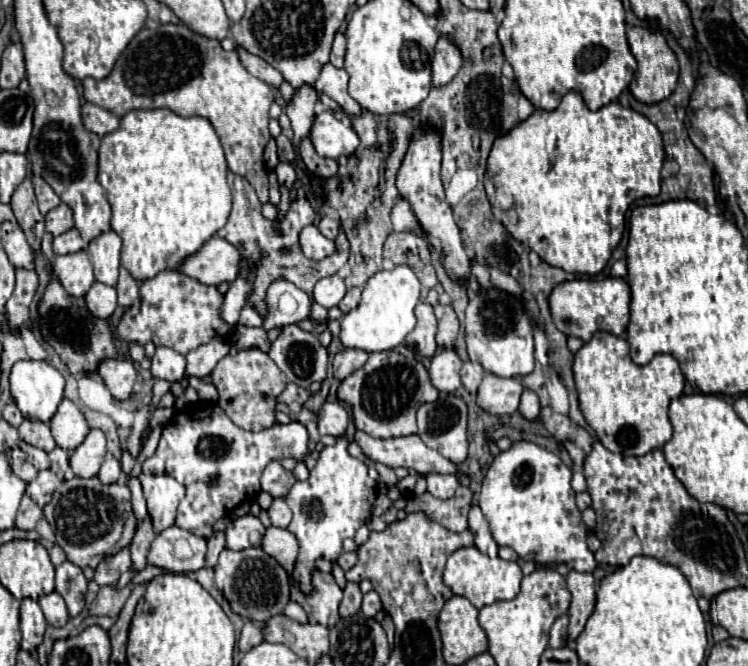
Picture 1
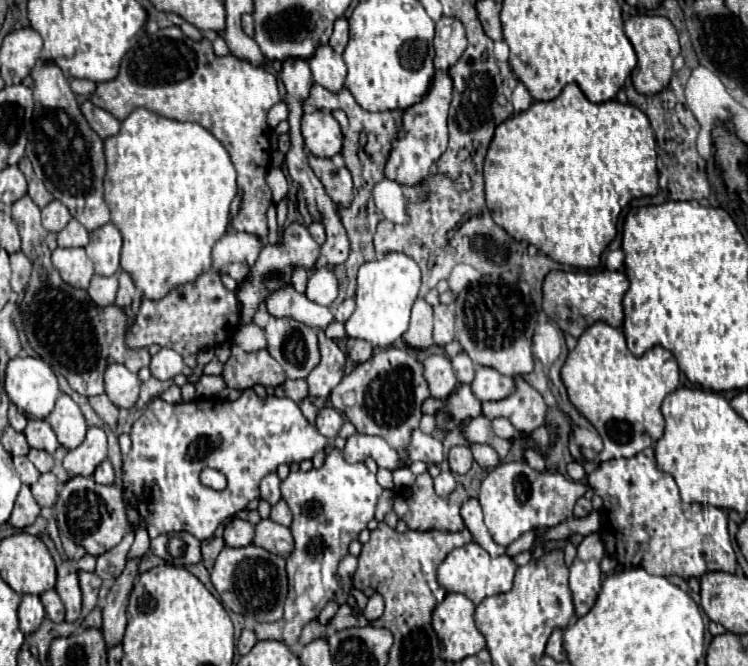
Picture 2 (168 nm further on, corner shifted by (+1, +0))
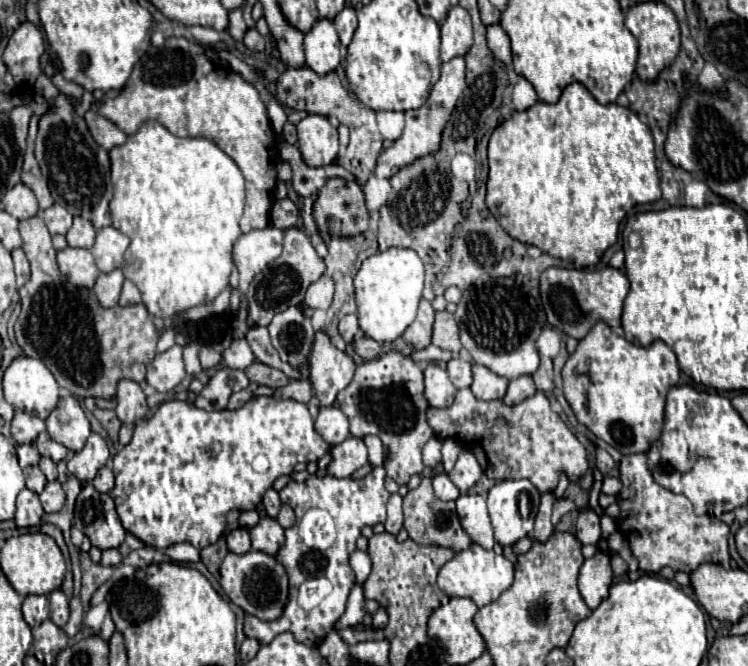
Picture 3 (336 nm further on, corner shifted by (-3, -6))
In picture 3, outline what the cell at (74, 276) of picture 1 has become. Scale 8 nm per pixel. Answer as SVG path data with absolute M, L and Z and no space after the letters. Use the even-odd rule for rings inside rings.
M66 247L58 251L58 267L60 273L74 285L92 289L96 283L96 277L100 275L94 257L88 249L72 249Z

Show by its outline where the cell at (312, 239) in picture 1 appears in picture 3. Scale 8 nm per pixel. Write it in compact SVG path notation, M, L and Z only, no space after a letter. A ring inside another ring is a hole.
M286 229L284 233L284 249L282 255L272 261L260 275L256 275L248 287L246 299L248 299L248 327L268 327L274 313L280 313L292 305L300 305L304 301L306 289L310 283L314 283L320 275L324 275L326 265L324 259L318 257L316 249L310 243L310 237L302 229Z

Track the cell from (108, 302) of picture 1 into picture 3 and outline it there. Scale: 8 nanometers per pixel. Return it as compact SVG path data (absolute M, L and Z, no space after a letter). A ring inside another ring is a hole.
M114 269L112 273L102 273L96 279L94 293L96 293L102 307L112 307L112 305L118 303L122 283L124 283L124 275L122 275L120 269Z

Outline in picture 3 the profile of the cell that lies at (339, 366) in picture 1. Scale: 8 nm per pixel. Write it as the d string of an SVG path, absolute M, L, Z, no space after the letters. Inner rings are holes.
M362 337L362 339L356 339L354 343L354 351L364 359L364 361L370 361L370 359L376 359L382 351L382 345L376 343L374 339L368 339L368 337Z

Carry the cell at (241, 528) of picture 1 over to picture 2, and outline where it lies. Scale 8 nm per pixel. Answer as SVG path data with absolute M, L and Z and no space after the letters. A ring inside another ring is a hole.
M232 519L224 529L224 541L228 547L246 547L252 543L254 527L244 519Z

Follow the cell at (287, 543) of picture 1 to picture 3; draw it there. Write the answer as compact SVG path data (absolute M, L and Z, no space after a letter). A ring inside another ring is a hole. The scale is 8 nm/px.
M272 517L260 519L260 523L254 529L250 529L250 537L252 549L268 555L276 555L280 551L280 545L284 545L284 529Z

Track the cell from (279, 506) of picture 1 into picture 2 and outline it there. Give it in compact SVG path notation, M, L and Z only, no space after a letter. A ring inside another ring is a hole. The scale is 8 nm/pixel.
M280 501L280 503L276 503L276 505L272 507L270 519L276 521L276 523L280 523L280 525L286 525L286 527L288 527L288 525L292 523L292 513L290 513L288 505L286 505L284 501Z

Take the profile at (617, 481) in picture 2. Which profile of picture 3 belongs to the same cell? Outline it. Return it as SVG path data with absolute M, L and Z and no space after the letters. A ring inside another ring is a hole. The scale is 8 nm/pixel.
M646 453L622 457L618 465L622 489L616 497L616 503L620 505L616 523L620 533L628 539L630 551L638 559L640 571L660 573L662 567L672 567L674 571L684 571L690 575L702 563L718 563L728 569L730 527L716 517L696 515L692 503L684 495L676 495L654 481L646 461Z

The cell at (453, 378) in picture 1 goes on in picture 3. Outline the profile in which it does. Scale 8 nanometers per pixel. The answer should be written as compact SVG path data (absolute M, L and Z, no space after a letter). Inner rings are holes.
M428 365L424 369L424 377L426 377L426 399L430 403L430 407L448 407L454 401L456 395L456 387L452 385L448 371L440 365Z

